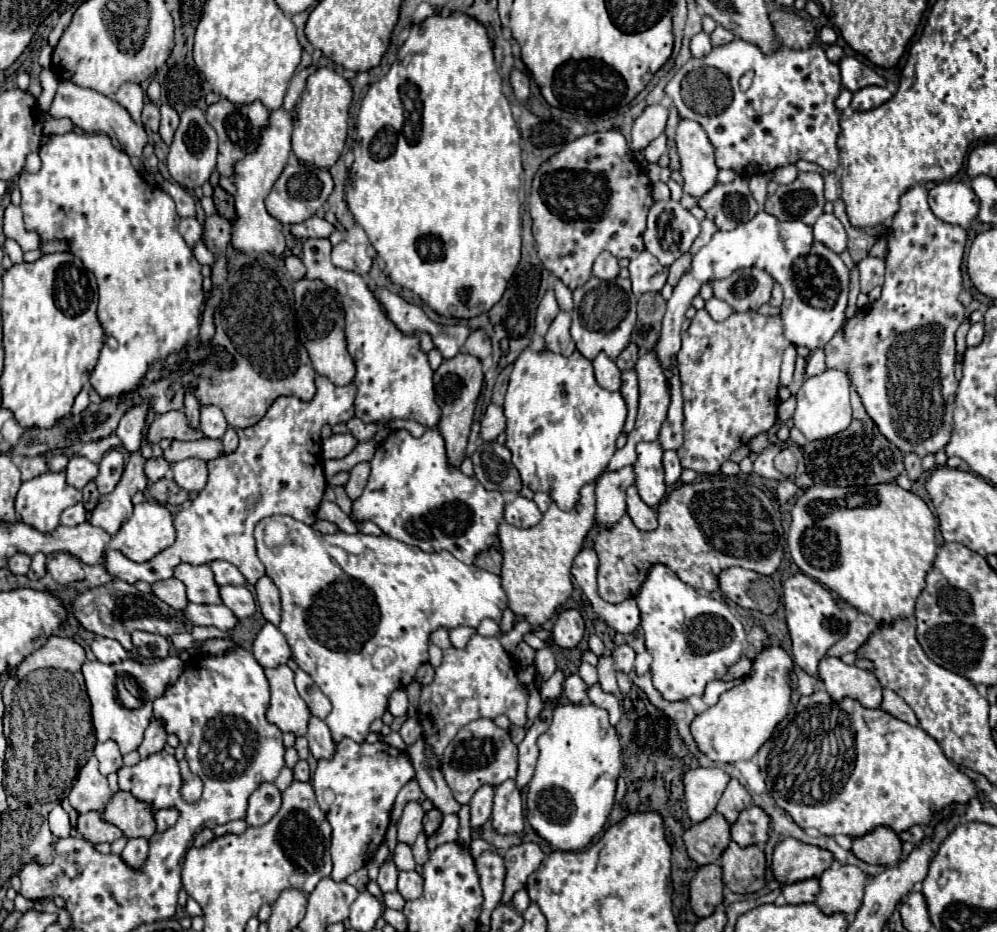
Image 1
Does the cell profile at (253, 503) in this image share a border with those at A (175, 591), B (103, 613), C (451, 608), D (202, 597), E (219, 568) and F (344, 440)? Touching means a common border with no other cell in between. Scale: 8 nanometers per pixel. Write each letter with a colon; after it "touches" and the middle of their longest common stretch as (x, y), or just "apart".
A: touches (162, 579)
B: touches (124, 580)
C: touches (268, 517)
D: touches (188, 562)
E: touches (234, 566)
F: touches (321, 450)

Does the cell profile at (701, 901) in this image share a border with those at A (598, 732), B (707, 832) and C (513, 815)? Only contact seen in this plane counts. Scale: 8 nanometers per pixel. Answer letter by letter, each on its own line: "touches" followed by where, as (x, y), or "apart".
A: apart
B: touches (708, 863)
C: apart

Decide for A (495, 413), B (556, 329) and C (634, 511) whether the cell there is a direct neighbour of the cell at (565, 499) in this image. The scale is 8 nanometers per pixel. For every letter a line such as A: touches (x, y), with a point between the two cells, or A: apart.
A: touches (504, 418)
B: touches (558, 354)
C: apart

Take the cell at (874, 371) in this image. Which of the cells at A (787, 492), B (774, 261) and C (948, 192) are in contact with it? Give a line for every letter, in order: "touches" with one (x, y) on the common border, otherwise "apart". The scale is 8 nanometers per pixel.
A: apart
B: touches (833, 336)
C: touches (936, 215)

